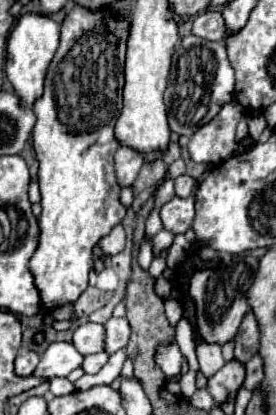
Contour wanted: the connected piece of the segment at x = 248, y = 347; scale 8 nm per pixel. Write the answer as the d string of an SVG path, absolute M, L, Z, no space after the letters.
M249 310L235 336L235 358L247 362L249 356L257 354L257 350L259 350L259 322L253 310Z

